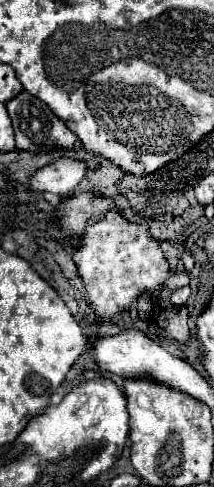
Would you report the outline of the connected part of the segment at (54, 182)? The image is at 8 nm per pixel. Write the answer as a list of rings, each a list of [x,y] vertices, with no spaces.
[[[60,157],[46,167],[38,169],[30,179],[30,189],[38,193],[54,193],[54,195],[70,195],[74,187],[84,179],[88,171],[86,161],[74,157]]]

